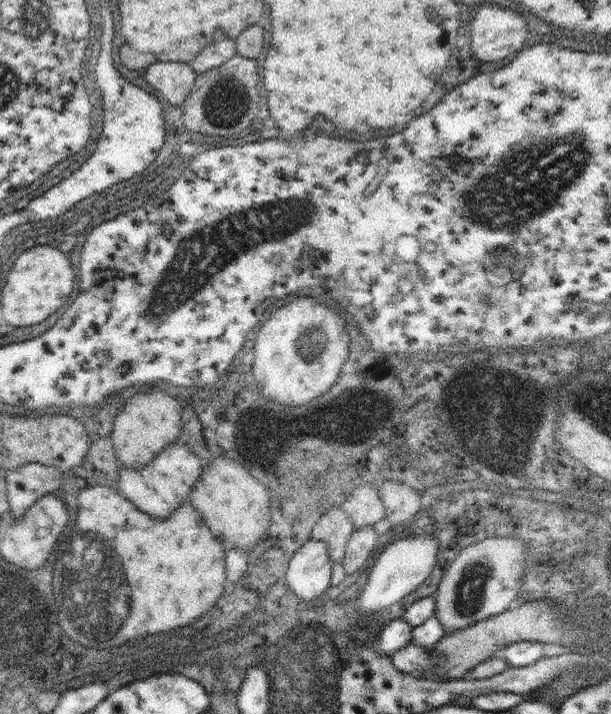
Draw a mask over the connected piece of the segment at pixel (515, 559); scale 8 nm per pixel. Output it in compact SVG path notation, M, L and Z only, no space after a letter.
M489 538L469 544L457 554L447 568L435 592L435 618L443 626L445 634L461 632L473 624L489 620L515 606L515 594L519 592L519 580L523 574L525 546L515 538Z

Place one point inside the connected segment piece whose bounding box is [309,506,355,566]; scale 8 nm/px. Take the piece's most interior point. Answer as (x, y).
(333, 529)

